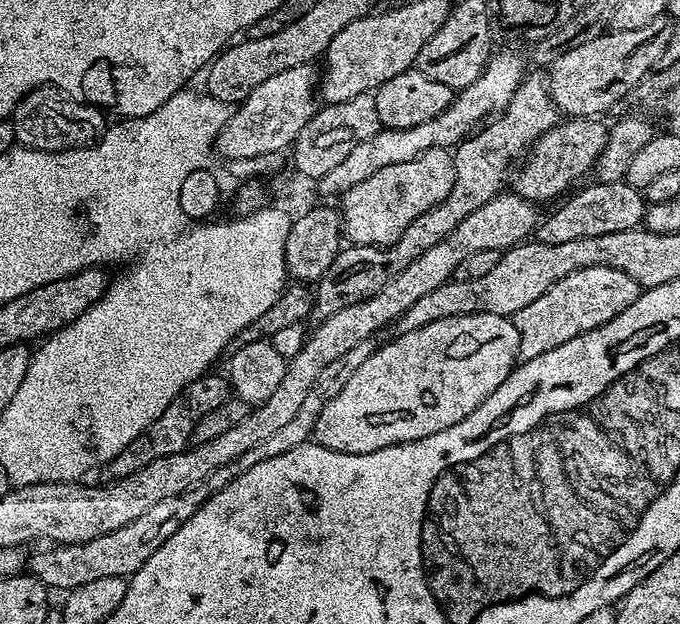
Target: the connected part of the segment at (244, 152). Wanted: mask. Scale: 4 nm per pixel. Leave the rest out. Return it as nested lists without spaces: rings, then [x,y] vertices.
[[[304,64],[291,67],[280,74],[274,74],[271,78],[266,78],[266,81],[256,86],[246,99],[240,101],[233,109],[231,118],[224,123],[222,130],[216,136],[215,151],[219,155],[221,153],[227,161],[231,162],[233,160],[251,160],[254,157],[277,155],[280,150],[289,149],[298,134],[302,132],[303,126],[306,126],[306,123],[316,112],[318,107],[315,94],[317,86],[318,72],[313,65]]]

